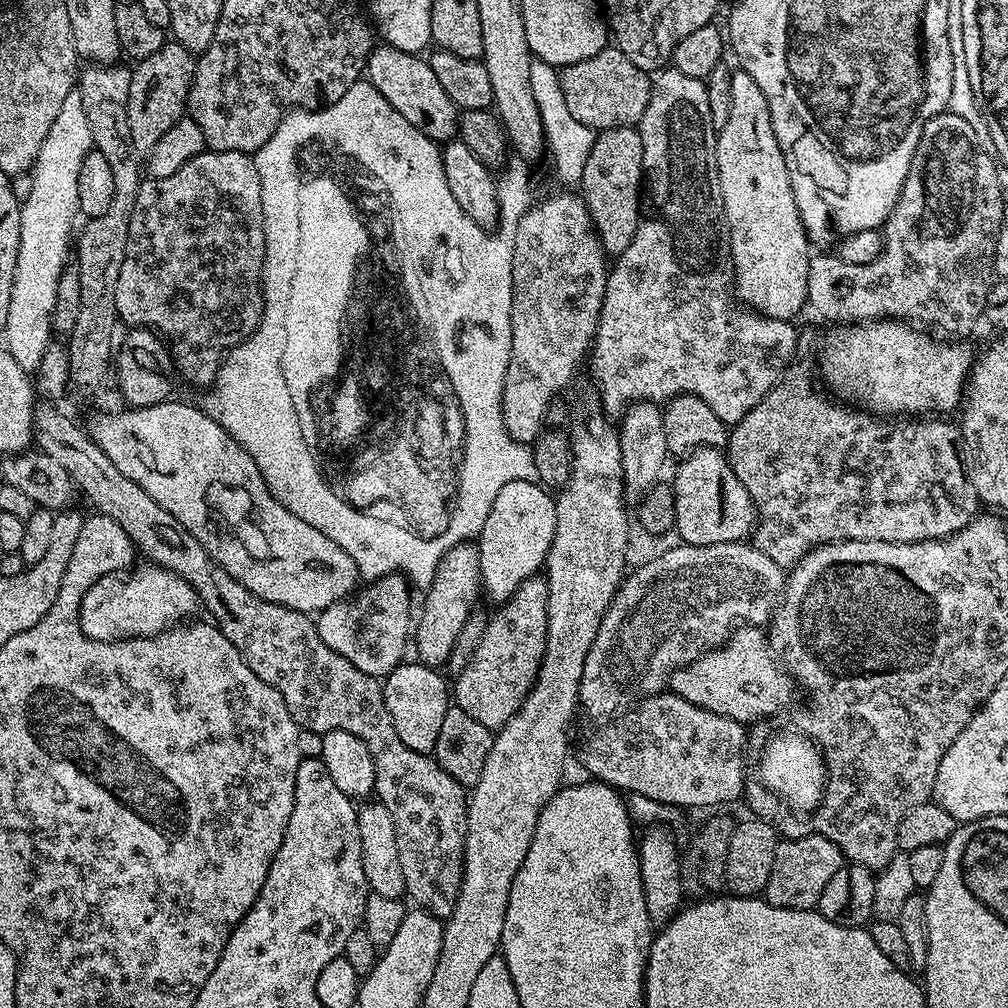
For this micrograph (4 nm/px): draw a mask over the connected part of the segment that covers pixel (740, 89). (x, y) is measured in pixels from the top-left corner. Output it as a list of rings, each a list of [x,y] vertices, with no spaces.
[[[743,70],[733,71],[730,82],[730,118],[726,118],[726,126],[722,126],[716,134],[716,165],[718,166],[718,182],[720,183],[720,200],[724,204],[724,223],[726,225],[726,243],[728,255],[730,257],[730,267],[734,273],[734,292],[741,305],[747,306],[762,316],[769,316],[775,320],[791,321],[792,316],[796,316],[800,311],[805,311],[808,302],[808,291],[806,282],[808,281],[808,261],[810,259],[810,241],[802,218],[798,214],[798,206],[794,202],[794,194],[790,186],[790,174],[786,170],[786,158],[778,146],[778,138],[772,129],[770,122],[770,106],[766,102],[766,94],[762,94],[762,89],[750,74]]]

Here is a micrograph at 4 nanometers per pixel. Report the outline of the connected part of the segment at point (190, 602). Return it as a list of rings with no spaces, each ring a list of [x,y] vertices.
[[[153,562],[104,576],[86,590],[80,603],[80,629],[92,640],[133,640],[177,627],[198,612],[198,597],[186,581]]]

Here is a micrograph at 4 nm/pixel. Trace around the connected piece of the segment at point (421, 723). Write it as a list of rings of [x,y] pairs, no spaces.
[[[401,662],[395,670],[383,677],[384,705],[392,719],[394,730],[406,746],[415,752],[435,753],[442,718],[450,706],[450,684],[439,676],[435,667],[419,662]]]

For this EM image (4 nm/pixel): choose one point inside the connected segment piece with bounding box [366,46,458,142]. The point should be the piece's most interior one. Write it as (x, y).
(409, 84)

